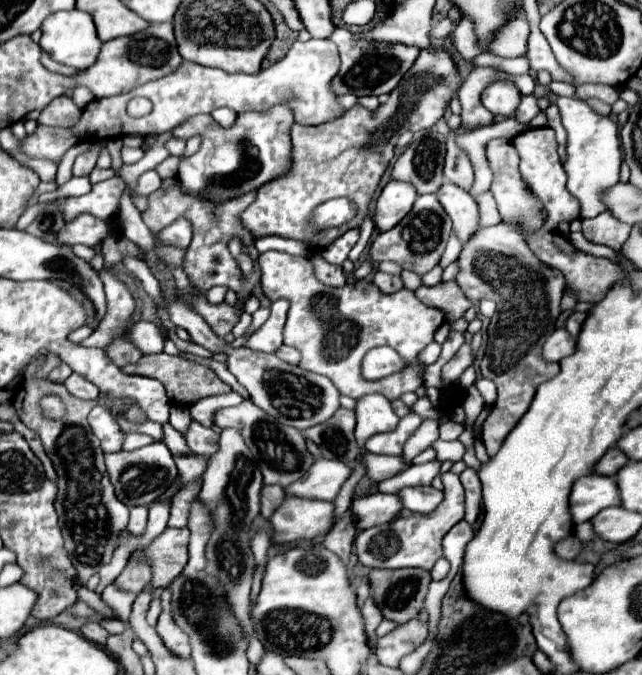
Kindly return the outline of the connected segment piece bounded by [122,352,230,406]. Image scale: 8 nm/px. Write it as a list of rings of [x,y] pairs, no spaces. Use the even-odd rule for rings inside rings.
[[[144,354],[140,358],[140,362],[122,368],[128,374],[140,374],[140,376],[148,376],[148,378],[156,378],[164,384],[166,394],[170,398],[172,406],[192,406],[194,402],[206,398],[206,396],[214,396],[214,394],[224,394],[230,392],[230,386],[224,384],[210,368],[204,368],[200,364],[192,364],[188,360],[182,360],[180,356],[170,356],[170,354]]]

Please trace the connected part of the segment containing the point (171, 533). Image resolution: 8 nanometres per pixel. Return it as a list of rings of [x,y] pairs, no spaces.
[[[166,528],[160,538],[140,550],[142,554],[148,554],[150,564],[154,566],[154,582],[150,582],[152,588],[166,588],[184,572],[188,564],[188,542],[188,528]]]

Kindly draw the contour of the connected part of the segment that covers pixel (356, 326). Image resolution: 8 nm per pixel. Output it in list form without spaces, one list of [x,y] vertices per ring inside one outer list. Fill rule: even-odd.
[[[264,252],[258,256],[258,264],[260,264],[260,286],[266,298],[286,298],[290,302],[290,310],[288,310],[288,320],[284,326],[284,344],[286,346],[294,346],[302,352],[302,362],[300,368],[322,374],[326,378],[332,380],[332,384],[344,394],[350,396],[354,400],[378,392],[382,396],[386,396],[388,400],[396,400],[406,392],[416,392],[422,386],[422,376],[424,376],[424,364],[420,362],[418,354],[430,344],[434,342],[434,334],[436,330],[446,322],[446,314],[440,308],[432,308],[426,306],[418,300],[413,291],[402,288],[392,294],[382,294],[380,290],[376,290],[374,284],[370,282],[358,282],[358,284],[346,284],[342,288],[332,288],[322,284],[316,276],[314,276],[314,266],[310,258],[302,258],[302,256],[290,256],[284,252]],[[376,346],[390,346],[394,348],[402,362],[404,368],[400,372],[394,372],[386,378],[380,378],[376,382],[366,380],[360,372],[362,366],[362,358],[366,356],[368,350],[376,348]]]

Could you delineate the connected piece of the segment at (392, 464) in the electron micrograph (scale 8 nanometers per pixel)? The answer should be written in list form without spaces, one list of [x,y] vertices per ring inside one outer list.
[[[364,454],[364,476],[368,476],[374,482],[382,482],[394,474],[398,474],[404,468],[404,462],[400,456],[382,456],[382,454]]]

